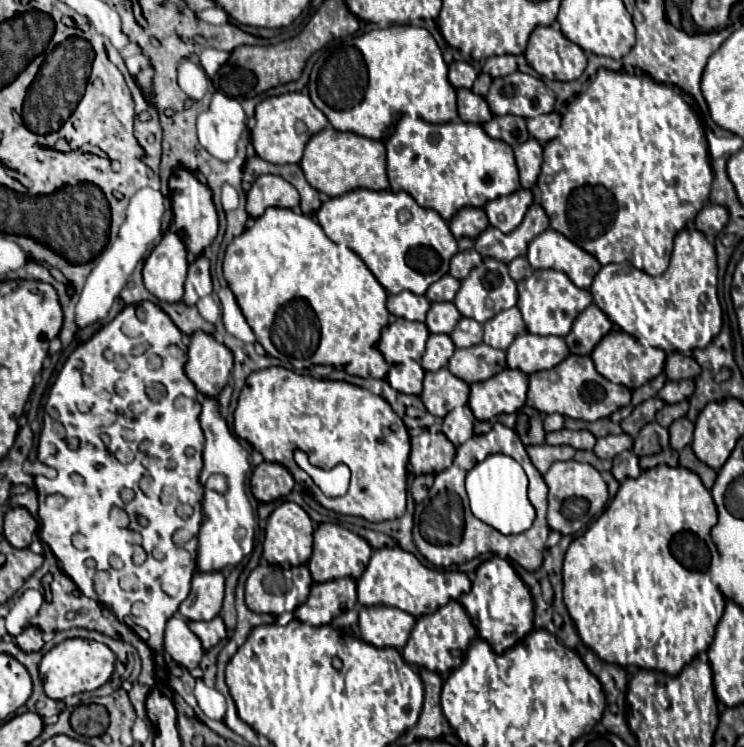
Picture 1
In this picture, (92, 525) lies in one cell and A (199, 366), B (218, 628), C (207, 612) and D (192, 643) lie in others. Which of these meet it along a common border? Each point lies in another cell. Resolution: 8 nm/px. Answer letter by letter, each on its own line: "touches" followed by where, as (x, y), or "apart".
A: touches (185, 372)
B: apart
C: touches (188, 593)
D: touches (164, 633)

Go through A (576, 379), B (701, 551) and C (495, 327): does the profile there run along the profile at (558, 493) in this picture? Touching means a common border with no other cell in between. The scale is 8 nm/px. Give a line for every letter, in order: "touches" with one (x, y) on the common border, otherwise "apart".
A: apart
B: touches (595, 520)
C: apart

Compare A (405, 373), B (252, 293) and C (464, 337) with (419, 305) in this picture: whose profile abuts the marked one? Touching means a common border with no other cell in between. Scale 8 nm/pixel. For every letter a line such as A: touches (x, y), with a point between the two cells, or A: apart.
A: apart
B: touches (386, 306)
C: apart

